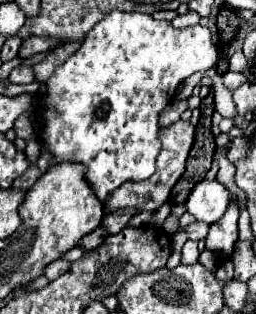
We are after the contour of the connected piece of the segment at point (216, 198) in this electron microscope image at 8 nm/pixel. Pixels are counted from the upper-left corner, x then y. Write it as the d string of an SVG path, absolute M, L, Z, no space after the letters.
M201 181L197 183L197 187L191 191L189 199L187 199L187 211L197 219L197 221L205 221L207 225L215 223L217 219L221 219L221 215L227 211L231 199L229 199L229 191L225 189L225 185L221 185L219 181Z

